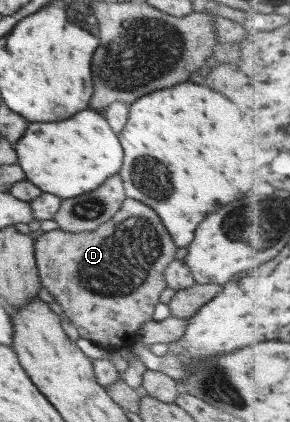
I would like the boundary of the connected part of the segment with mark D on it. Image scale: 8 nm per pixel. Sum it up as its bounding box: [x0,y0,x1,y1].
[32,197,176,350]

